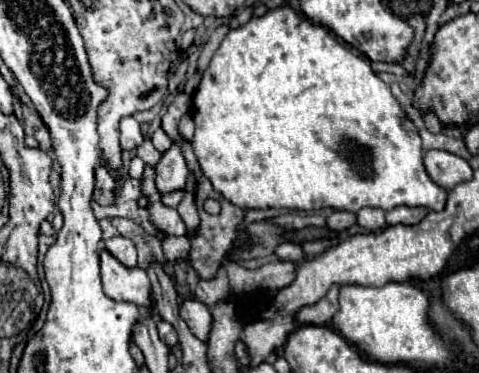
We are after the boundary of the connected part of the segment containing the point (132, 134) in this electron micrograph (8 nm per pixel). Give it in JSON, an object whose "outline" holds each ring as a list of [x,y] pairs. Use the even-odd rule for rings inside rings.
{"outline":[[[124,117],[120,121],[120,147],[122,149],[136,149],[142,143],[140,123],[134,117]]]}

